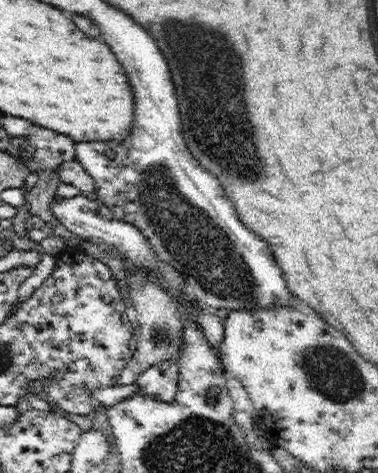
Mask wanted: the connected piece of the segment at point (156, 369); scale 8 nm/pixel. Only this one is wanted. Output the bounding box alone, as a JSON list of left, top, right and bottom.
[136,362,179,402]

